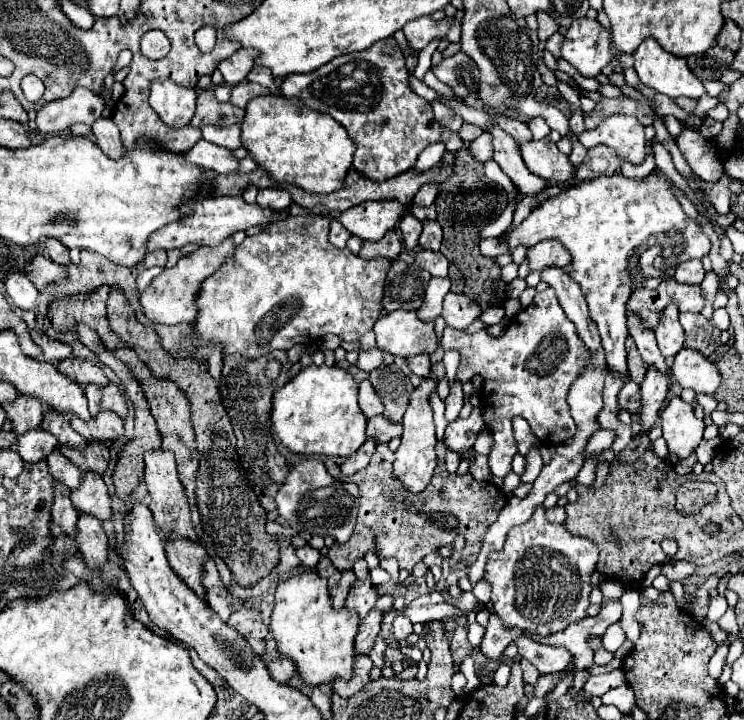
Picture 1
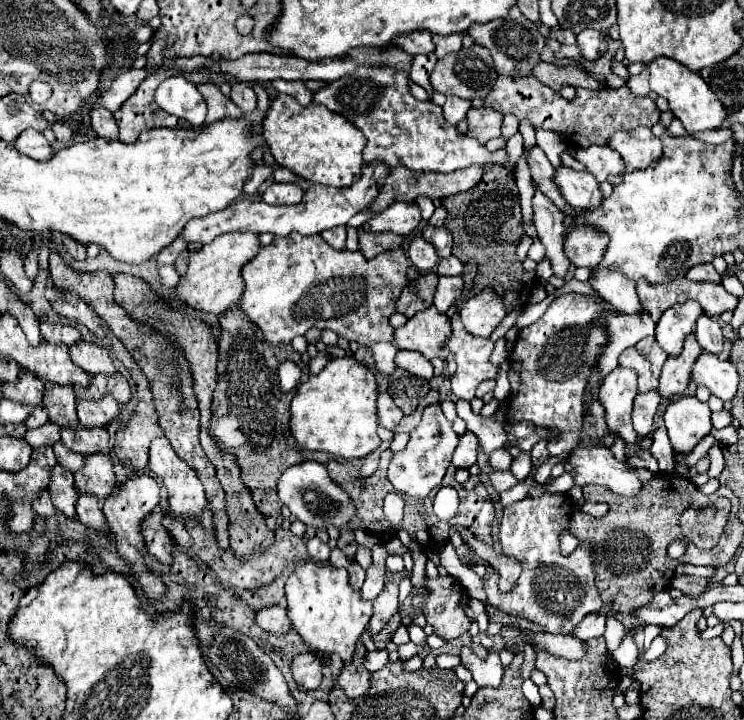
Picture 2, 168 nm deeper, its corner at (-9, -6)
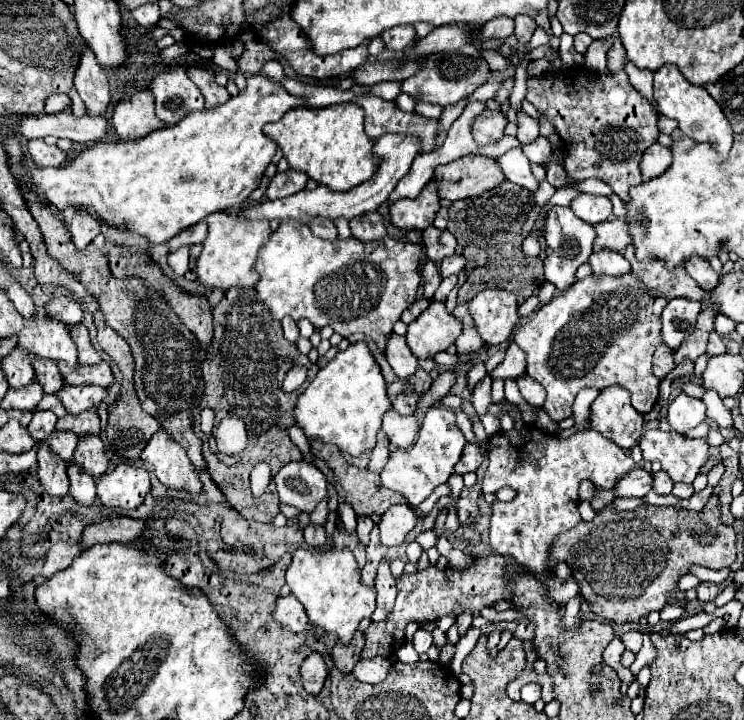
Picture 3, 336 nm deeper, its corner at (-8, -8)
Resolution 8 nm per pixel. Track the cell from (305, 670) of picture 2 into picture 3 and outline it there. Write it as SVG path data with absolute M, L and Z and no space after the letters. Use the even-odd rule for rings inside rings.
M310 653L300 667L300 673L302 673L304 689L312 695L318 695L324 681L326 681L326 675L328 675L328 669L326 669L326 663L324 663L322 655L320 653Z

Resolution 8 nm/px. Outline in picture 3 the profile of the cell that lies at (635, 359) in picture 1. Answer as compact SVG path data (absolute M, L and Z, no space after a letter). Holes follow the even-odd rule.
M658 345L656 353L654 353L654 375L658 379L664 379L674 367L676 367L674 349L670 349L666 345Z

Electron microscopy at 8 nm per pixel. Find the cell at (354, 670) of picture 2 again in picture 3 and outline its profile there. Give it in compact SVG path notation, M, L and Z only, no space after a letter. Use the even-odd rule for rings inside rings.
M356 631L354 637L352 637L352 641L350 641L348 645L336 641L334 647L332 647L332 651L330 651L330 653L332 653L332 659L334 659L334 663L336 663L336 667L338 667L342 673L352 673L354 665L356 665L358 659L360 659L362 647L364 647L364 633L362 633L362 631Z

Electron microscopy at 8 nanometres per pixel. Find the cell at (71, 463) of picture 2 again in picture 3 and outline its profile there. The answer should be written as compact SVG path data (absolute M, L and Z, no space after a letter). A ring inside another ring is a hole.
M54 431L54 435L50 435L50 439L46 439L50 449L54 453L58 453L64 461L72 461L76 441L78 441L78 437L70 435L70 431Z

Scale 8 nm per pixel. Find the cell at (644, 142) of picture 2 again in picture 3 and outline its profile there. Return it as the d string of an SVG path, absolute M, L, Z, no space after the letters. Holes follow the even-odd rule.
M660 143L650 145L642 157L644 181L654 179L656 175L662 175L662 171L666 171L666 167L670 167L670 159L672 159L672 155L670 155L668 147L664 147Z

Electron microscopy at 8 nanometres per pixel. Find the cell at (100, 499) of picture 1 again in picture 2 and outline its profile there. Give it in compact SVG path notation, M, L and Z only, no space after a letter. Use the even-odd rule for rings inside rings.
M91 455L85 459L85 467L75 473L77 493L89 493L99 501L105 501L115 493L115 475L111 459L105 455Z

